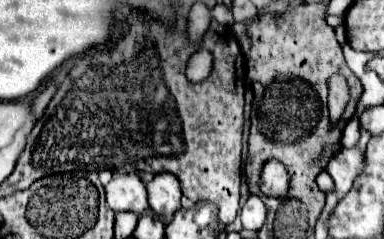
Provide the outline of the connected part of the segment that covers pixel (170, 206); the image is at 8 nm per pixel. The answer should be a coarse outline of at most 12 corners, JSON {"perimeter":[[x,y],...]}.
{"perimeter":[[156,174],[148,202],[158,216],[180,208],[180,182],[174,174]]}

